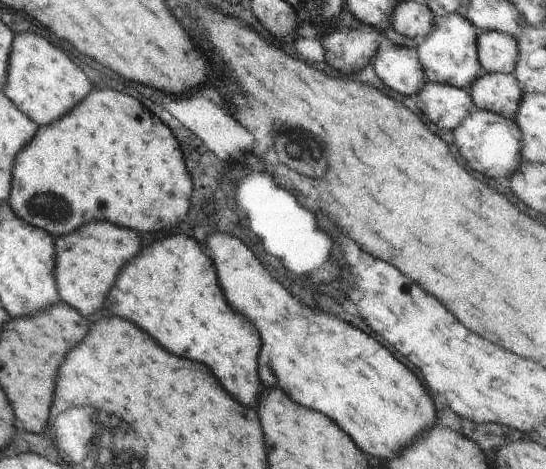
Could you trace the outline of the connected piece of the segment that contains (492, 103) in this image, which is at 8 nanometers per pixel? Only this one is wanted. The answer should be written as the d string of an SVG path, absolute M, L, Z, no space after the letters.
M484 72L468 94L477 108L514 118L524 92L514 74Z

